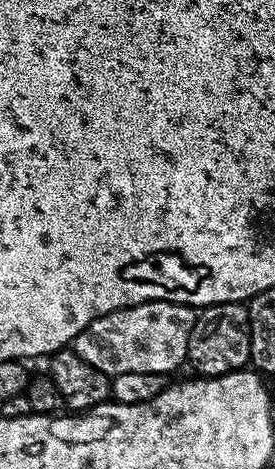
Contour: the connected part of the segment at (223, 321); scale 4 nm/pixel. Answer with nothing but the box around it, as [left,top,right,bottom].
[186,301,250,377]

